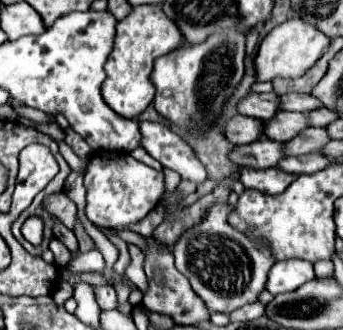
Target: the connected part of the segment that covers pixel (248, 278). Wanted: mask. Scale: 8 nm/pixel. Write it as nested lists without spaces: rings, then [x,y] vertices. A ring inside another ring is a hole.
[[[230,204],[210,206],[204,218],[188,228],[172,250],[176,268],[190,280],[192,290],[206,302],[210,310],[224,314],[256,302],[260,292],[266,288],[268,272],[276,262],[268,244],[254,242],[228,222],[232,210],[234,208]]]

